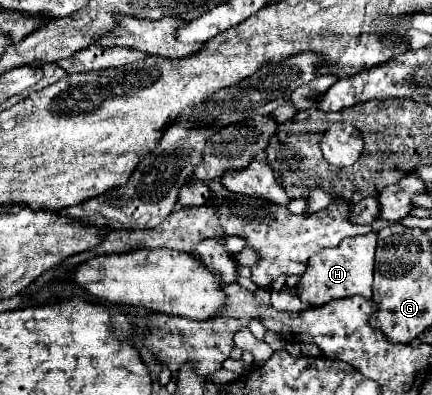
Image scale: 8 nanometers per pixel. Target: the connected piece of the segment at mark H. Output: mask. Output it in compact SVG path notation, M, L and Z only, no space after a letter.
M369 232L363 236L353 236L345 238L341 246L335 246L331 250L321 250L315 254L309 264L305 274L295 286L297 296L311 304L313 308L323 306L329 300L335 298L347 298L347 296L363 296L371 298L371 286L373 286L373 262L375 262L375 246L377 246L377 234Z

